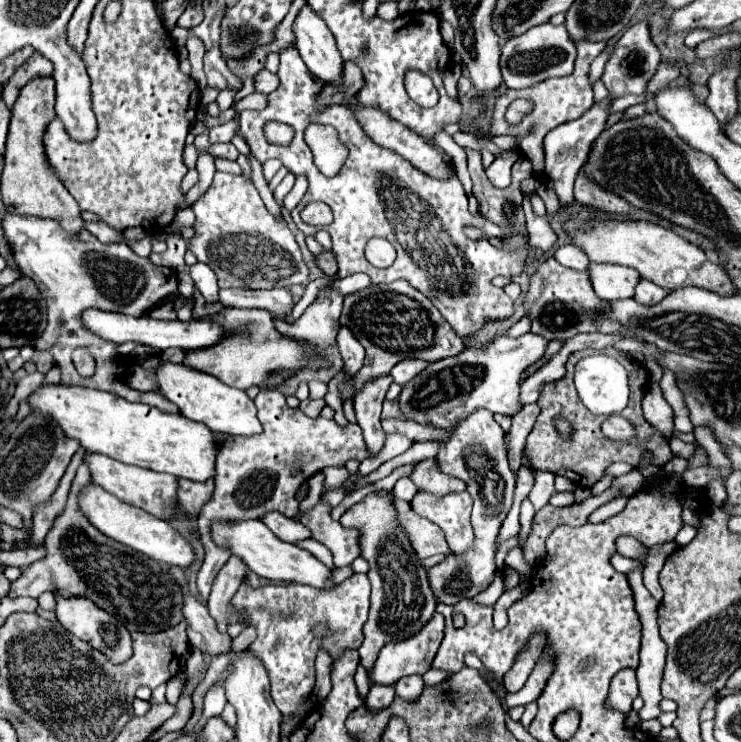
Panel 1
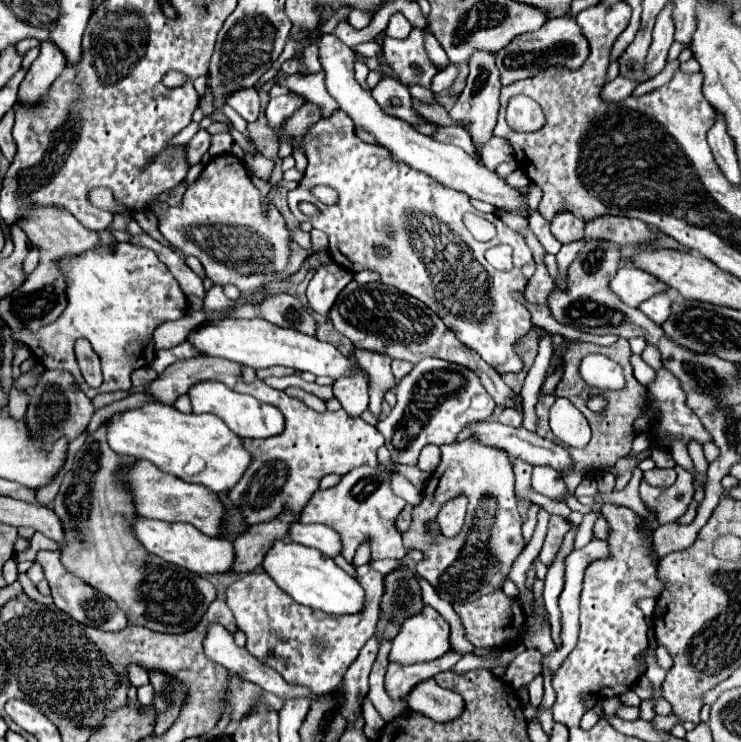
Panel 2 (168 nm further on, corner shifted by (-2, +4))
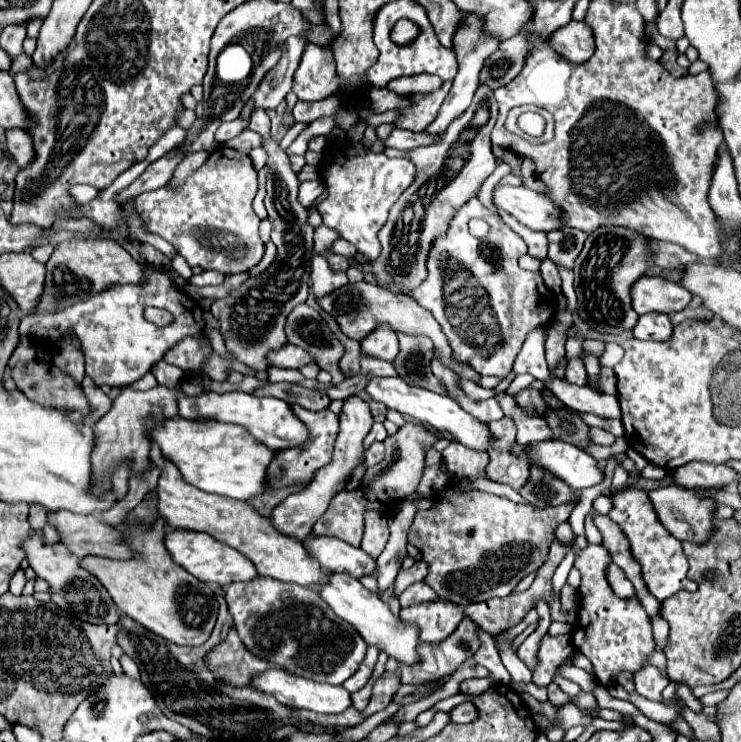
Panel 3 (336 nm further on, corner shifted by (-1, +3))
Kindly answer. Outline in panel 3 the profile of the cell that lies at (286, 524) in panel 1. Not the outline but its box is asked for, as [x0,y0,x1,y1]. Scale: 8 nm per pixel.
[303,537,375,579]

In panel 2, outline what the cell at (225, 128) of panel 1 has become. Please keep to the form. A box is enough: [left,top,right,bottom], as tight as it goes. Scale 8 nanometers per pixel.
[188,130,212,166]

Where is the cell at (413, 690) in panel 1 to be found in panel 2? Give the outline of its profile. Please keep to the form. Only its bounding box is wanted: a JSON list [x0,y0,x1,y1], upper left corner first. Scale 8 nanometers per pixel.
[408,680,464,722]

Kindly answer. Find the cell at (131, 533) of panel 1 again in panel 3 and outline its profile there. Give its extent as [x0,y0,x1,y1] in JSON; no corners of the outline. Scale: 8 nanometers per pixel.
[165,529,257,585]

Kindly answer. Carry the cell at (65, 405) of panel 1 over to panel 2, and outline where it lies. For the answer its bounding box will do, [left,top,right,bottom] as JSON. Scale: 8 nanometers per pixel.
[102,402,250,492]

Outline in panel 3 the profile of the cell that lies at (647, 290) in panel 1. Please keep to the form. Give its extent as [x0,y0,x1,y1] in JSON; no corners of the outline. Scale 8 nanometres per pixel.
[633,313,673,341]

